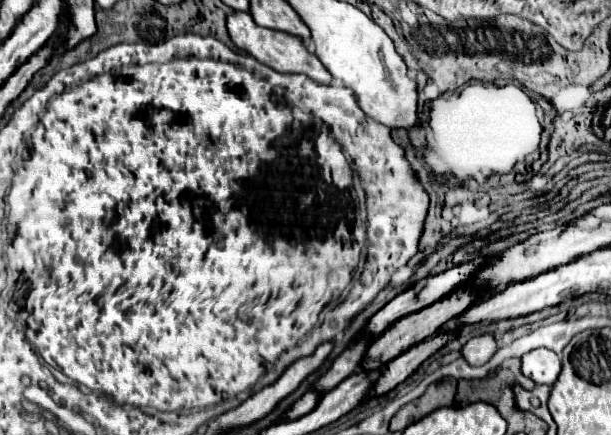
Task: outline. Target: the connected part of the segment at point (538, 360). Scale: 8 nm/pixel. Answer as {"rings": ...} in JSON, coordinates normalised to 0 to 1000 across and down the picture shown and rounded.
{"rings":[[[872,802],[856,816],[856,862],[879,885],[905,885],[918,853],[918,825],[902,802]]]}

